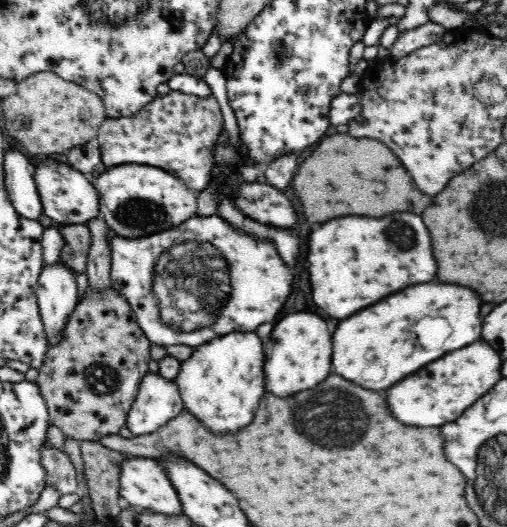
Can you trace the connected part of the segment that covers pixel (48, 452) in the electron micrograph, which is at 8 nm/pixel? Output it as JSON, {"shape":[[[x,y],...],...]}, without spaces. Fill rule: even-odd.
{"shape":[[[47,440],[42,450],[42,466],[46,470],[46,485],[54,485],[61,496],[80,493],[77,472],[68,455],[53,447]]]}

